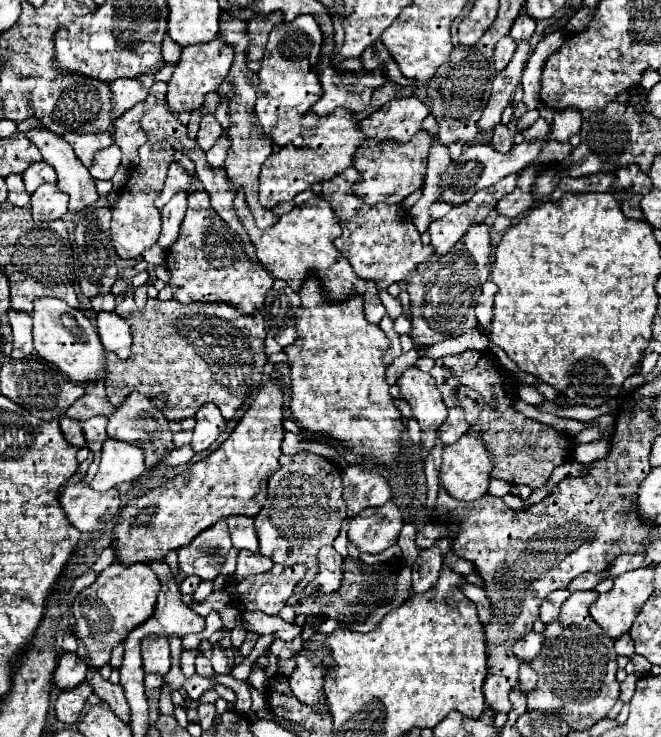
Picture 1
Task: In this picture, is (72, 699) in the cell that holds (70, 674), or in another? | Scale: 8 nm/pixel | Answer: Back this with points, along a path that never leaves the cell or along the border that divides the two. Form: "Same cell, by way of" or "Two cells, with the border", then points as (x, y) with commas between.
Two cells, with the border (62, 691), (72, 690), (73, 688), (76, 688), (77, 686), (79, 686), (79, 684), (82, 684), (85, 681)

